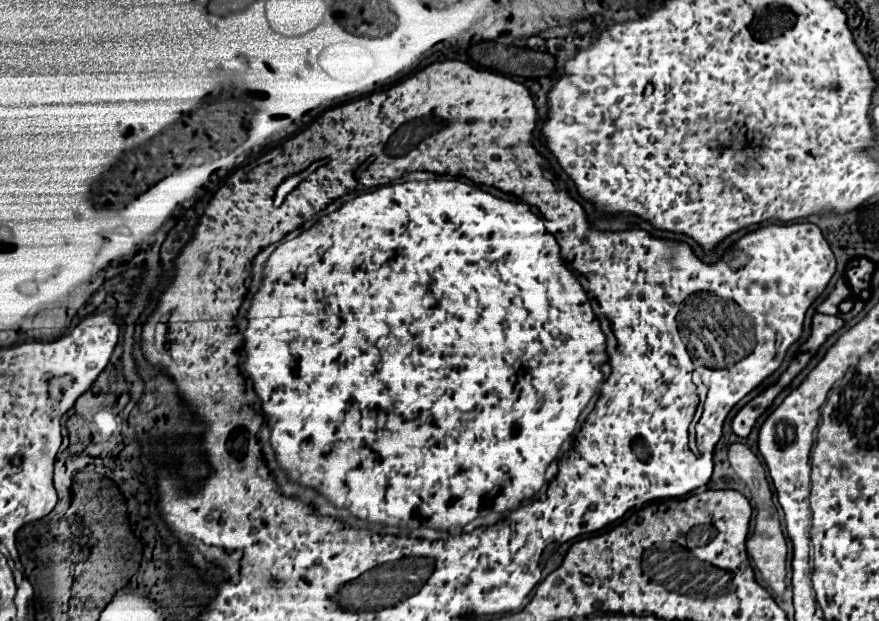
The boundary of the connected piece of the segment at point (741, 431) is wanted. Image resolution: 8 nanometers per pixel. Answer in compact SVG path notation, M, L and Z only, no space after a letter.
M774 384L774 386L766 388L762 394L758 394L752 402L748 402L748 404L736 414L736 418L732 420L732 430L734 430L734 434L740 436L740 438L746 438L746 436L752 432L756 420L758 420L758 418L768 410L768 406L774 402L774 398L778 396L778 392L780 392L780 386Z

